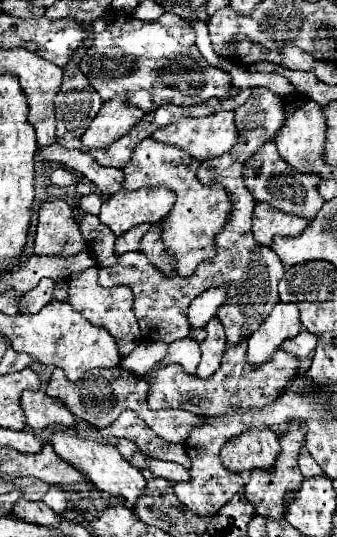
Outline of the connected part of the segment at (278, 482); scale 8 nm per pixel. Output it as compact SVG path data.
M291 427L283 437L279 437L279 443L281 443L281 457L277 457L277 463L273 469L253 469L251 471L251 479L249 483L245 485L245 497L247 501L255 507L255 513L257 515L263 515L263 517L273 517L273 519L283 519L283 513L285 513L285 507L283 507L283 495L285 491L289 489L297 489L303 481L303 475L297 467L297 455L299 455L299 449L303 447L305 443L305 433L303 429L299 427Z

